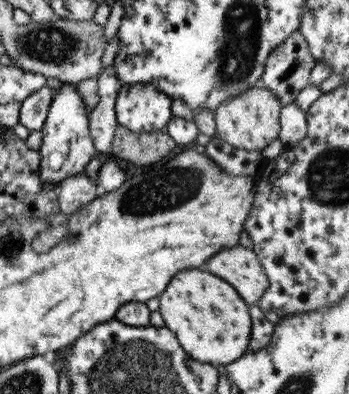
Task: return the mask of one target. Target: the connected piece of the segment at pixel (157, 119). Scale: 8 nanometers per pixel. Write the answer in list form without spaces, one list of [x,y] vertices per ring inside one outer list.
[[[150,83],[121,85],[114,103],[116,122],[135,132],[164,129],[172,117],[171,101]]]

